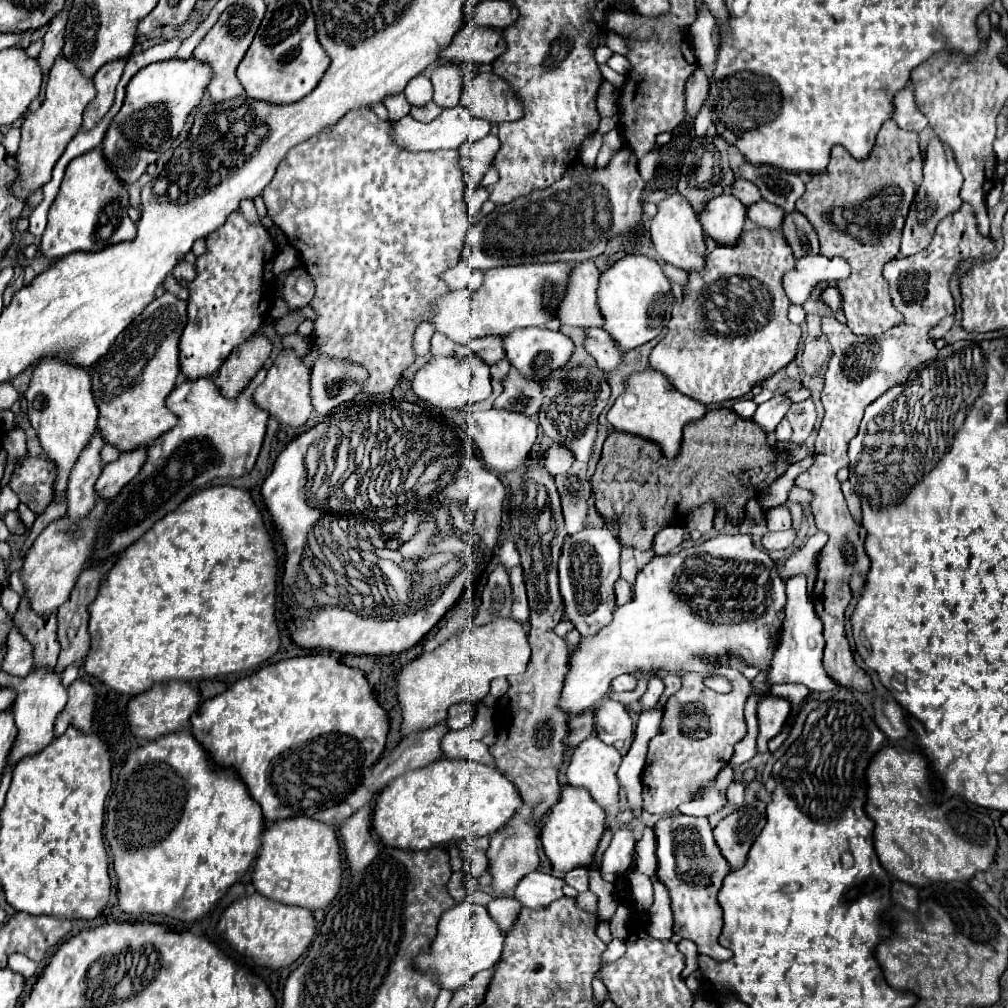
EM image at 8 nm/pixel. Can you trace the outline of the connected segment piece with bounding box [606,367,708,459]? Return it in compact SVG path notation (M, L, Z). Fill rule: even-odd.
M648 367L644 371L632 373L626 379L626 391L616 399L616 403L610 407L606 417L616 431L650 439L660 445L662 453L668 459L674 459L682 445L682 431L686 423L702 419L706 411L708 411L706 405L702 405L700 401L694 401L692 397L682 395L680 391L674 389L674 385L670 385L670 381L666 381L662 373L650 371Z

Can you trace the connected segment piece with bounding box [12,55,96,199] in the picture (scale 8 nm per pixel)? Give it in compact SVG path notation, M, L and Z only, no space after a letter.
M58 55L54 61L50 75L48 75L48 85L46 85L46 97L44 103L40 105L38 111L28 115L22 123L22 139L20 139L20 149L16 153L16 159L20 163L18 173L20 179L12 187L14 195L20 199L28 199L32 191L42 187L44 183L50 181L52 169L60 155L64 153L66 145L70 139L80 131L82 127L82 111L84 107L96 97L94 81L90 77L84 77L74 63L70 63L64 55Z

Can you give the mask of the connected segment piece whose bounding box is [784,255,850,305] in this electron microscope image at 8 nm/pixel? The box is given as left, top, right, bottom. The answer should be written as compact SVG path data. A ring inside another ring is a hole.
M806 255L784 275L784 291L792 303L804 303L820 283L836 283L850 275L850 265L842 257Z

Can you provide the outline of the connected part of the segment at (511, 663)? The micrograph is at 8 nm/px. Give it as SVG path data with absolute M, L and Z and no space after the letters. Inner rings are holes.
M512 617L490 621L482 627L456 631L432 653L422 653L398 675L398 701L402 707L402 733L410 735L442 723L448 707L456 703L478 703L488 695L490 681L496 677L520 675L530 659L528 631Z

